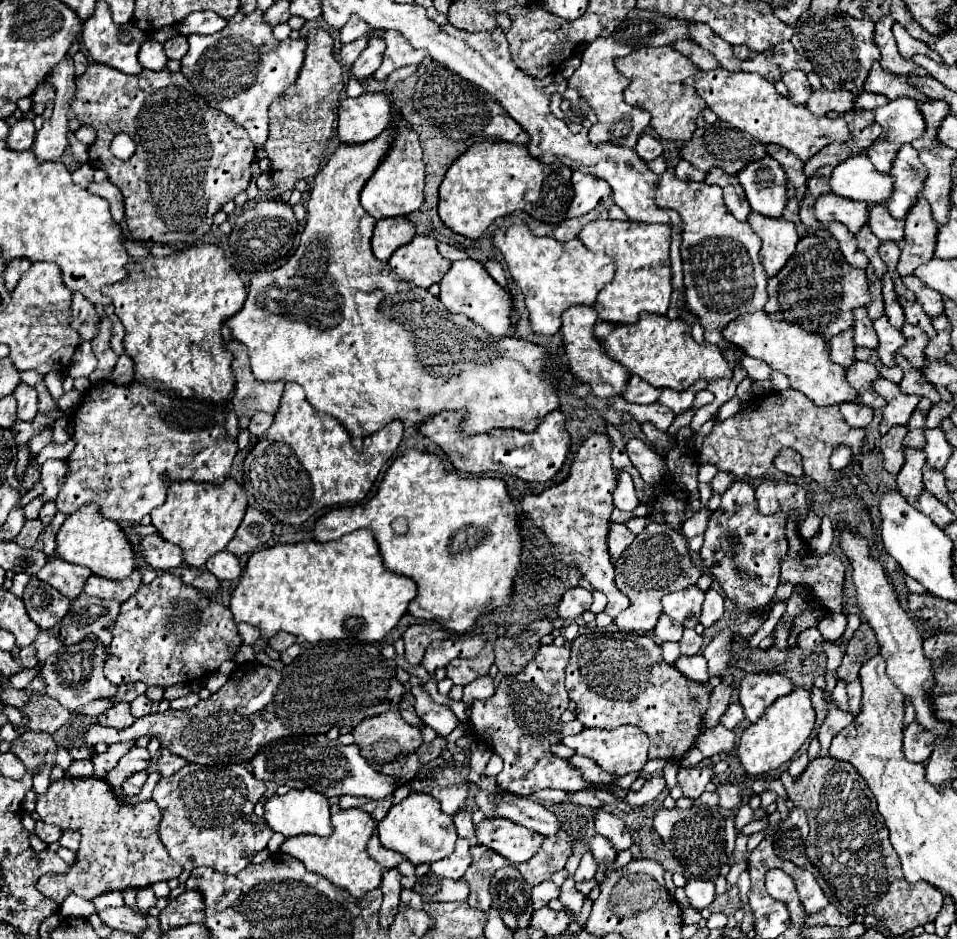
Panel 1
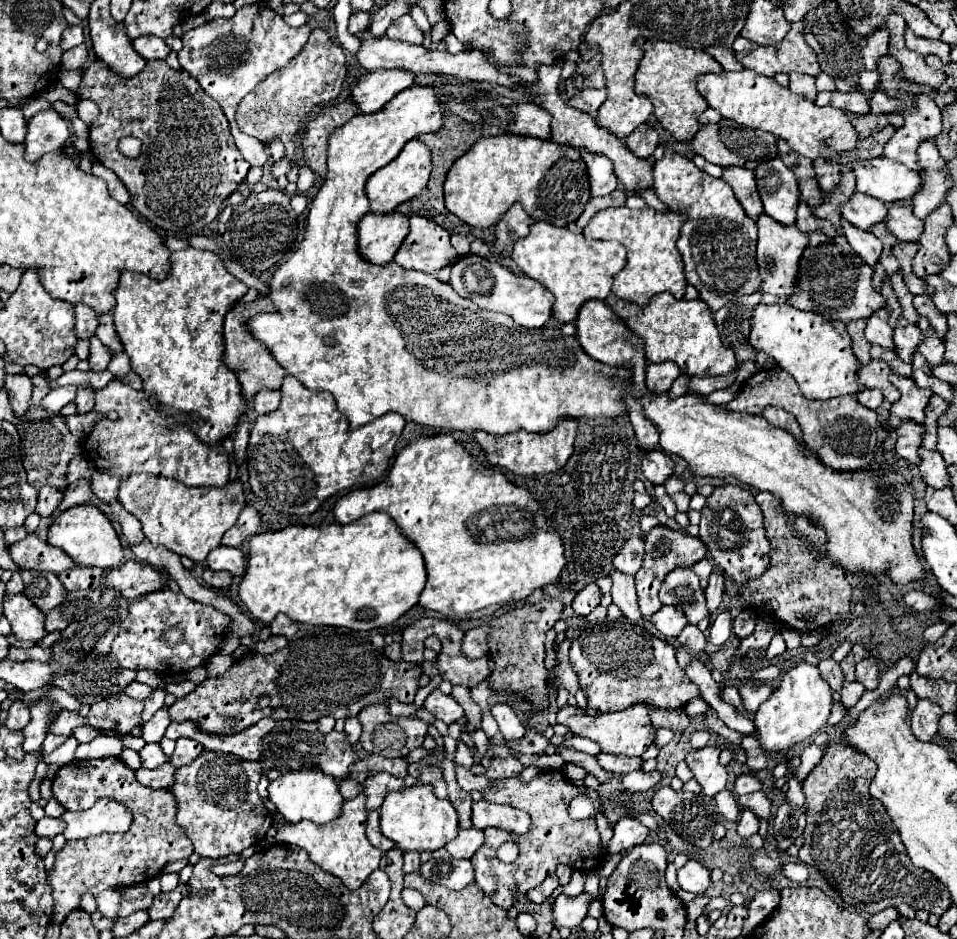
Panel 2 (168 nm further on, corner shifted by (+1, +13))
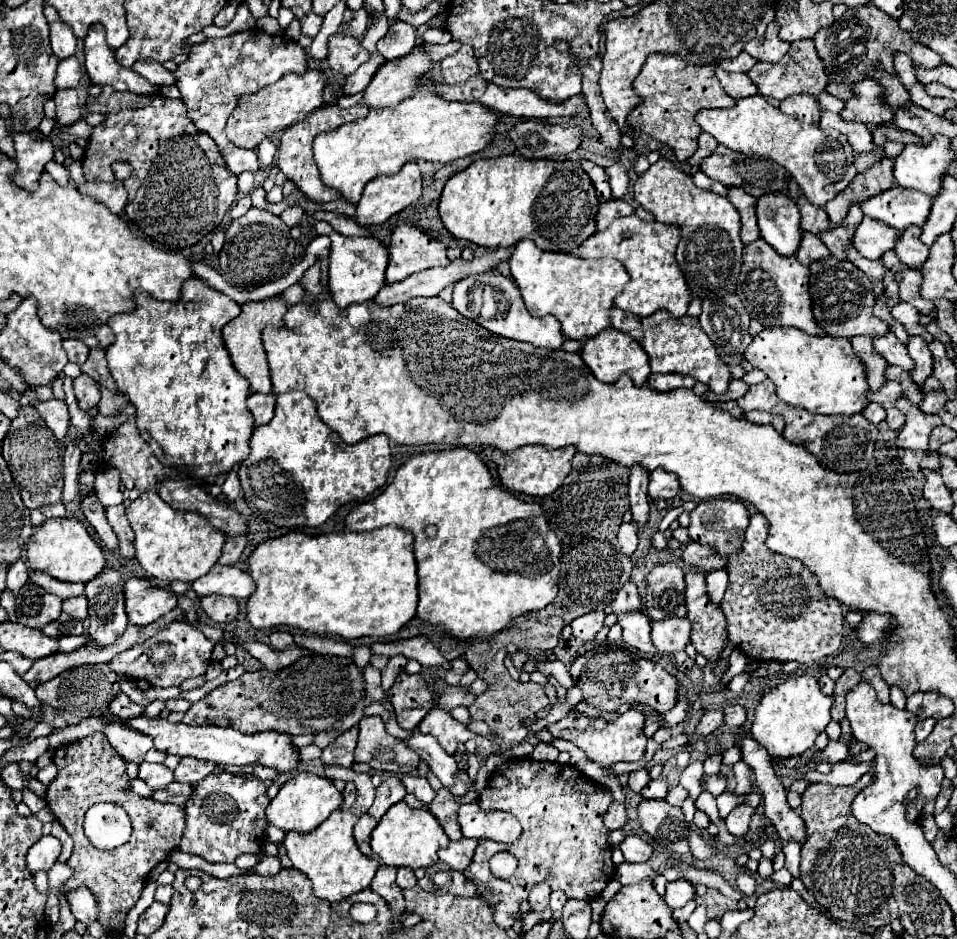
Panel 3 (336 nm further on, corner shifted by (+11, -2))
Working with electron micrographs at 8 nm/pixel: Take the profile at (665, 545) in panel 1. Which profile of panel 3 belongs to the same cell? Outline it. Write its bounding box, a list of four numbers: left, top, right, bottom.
[681,542,725,572]

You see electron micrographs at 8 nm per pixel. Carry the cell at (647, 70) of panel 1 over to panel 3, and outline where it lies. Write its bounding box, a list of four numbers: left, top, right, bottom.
[627,54,735,160]

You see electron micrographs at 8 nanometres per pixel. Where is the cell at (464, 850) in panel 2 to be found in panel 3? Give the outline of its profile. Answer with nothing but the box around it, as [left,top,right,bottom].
[439,838,477,870]

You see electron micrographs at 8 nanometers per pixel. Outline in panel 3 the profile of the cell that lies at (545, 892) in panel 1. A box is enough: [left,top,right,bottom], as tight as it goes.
[529,884,551,920]

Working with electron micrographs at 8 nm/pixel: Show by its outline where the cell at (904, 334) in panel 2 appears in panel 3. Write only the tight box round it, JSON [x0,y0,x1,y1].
[907,336,933,386]

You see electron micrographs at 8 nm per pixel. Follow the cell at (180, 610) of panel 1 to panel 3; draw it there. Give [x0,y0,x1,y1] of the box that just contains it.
[107,622,215,688]

